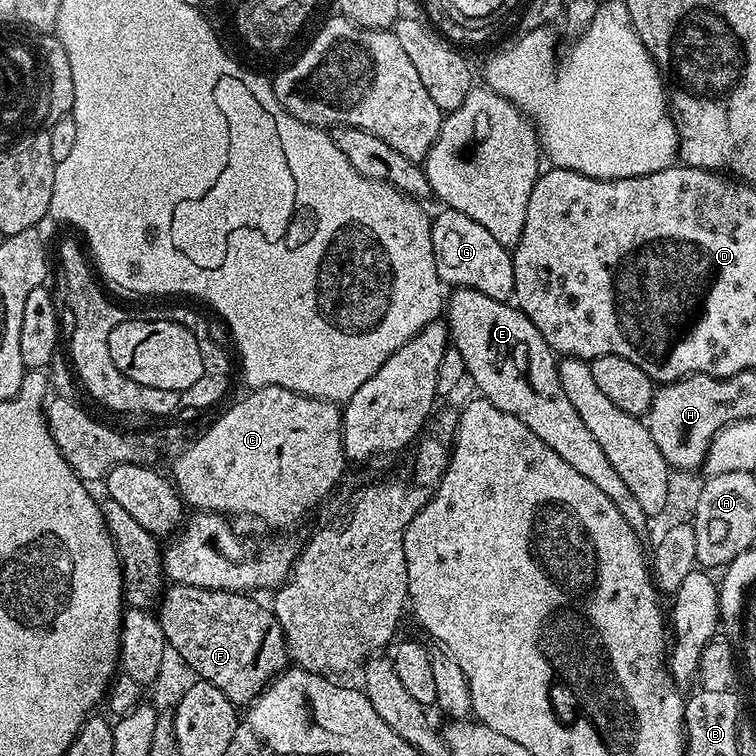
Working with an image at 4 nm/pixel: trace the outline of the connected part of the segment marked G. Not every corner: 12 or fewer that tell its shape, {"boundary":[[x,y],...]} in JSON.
{"boundary":[[453,208],[432,216],[440,283],[511,301],[509,249]]}

